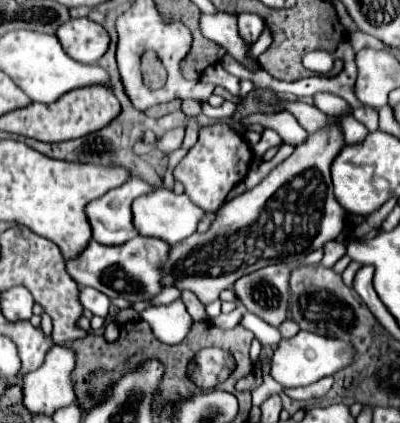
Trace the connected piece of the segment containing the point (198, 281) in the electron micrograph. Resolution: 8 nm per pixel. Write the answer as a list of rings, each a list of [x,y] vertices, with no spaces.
[[[339,123],[325,127],[313,134],[309,134],[305,143],[295,147],[291,157],[287,157],[283,163],[279,163],[265,179],[265,187],[255,185],[241,197],[227,201],[225,205],[219,207],[215,213],[215,219],[211,221],[211,227],[207,233],[199,235],[195,233],[193,237],[185,239],[181,245],[175,245],[169,249],[169,259],[165,261],[161,285],[171,287],[175,285],[179,291],[191,291],[197,295],[197,299],[203,305],[209,305],[219,299],[219,293],[229,289],[239,277],[249,275],[261,267],[273,265],[273,263],[287,263],[287,265],[297,265],[303,257],[307,257],[311,251],[321,249],[327,241],[337,239],[337,235],[345,227],[345,209],[337,203],[333,195],[333,183],[331,183],[331,173],[329,167],[341,147],[345,145],[343,133]]]

